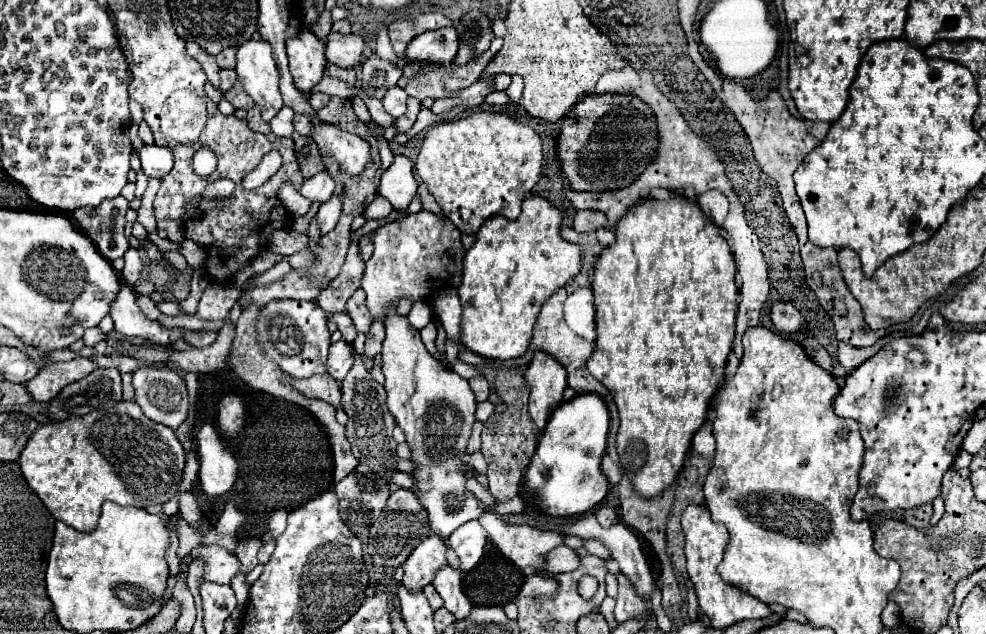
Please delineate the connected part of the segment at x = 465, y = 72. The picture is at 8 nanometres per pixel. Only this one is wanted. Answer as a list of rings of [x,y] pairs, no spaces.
[[[494,38],[490,48],[480,54],[476,60],[470,60],[464,66],[454,64],[434,64],[426,72],[420,72],[412,76],[412,80],[404,86],[408,96],[414,96],[418,100],[432,98],[450,98],[458,90],[468,88],[472,82],[476,82],[486,68],[486,64],[494,58],[494,54],[502,48],[502,38]]]

